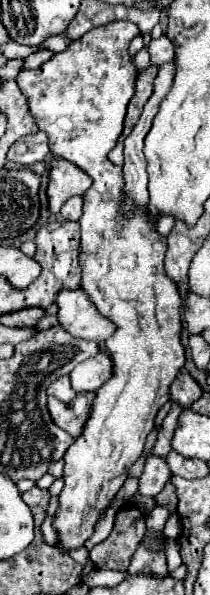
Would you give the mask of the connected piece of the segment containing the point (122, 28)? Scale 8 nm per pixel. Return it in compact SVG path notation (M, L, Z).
M126 20L108 22L108 26L96 26L96 30L90 30L80 40L72 40L66 50L54 54L40 68L22 70L16 78L20 90L28 98L28 106L32 116L36 118L36 124L50 138L50 152L54 156L62 156L74 162L94 180L90 190L84 194L82 216L78 220L82 232L80 286L96 304L100 314L104 314L116 324L114 334L100 344L102 350L106 350L114 362L112 378L104 382L104 386L96 392L84 432L64 454L64 490L60 494L60 506L56 512L54 526L60 534L60 544L66 550L80 548L92 536L94 524L96 520L100 520L102 510L108 508L114 494L128 478L128 468L142 456L146 438L154 430L154 418L158 410L170 400L170 384L184 366L184 346L180 344L182 300L178 296L178 286L172 282L172 278L168 278L164 270L166 238L156 232L154 220L148 218L146 210L142 210L140 214L134 212L132 216L124 216L118 212L124 178L122 168L114 166L108 160L108 152L116 146L116 140L122 132L126 106L136 90L138 70L128 54L128 44L138 34L138 26Z

